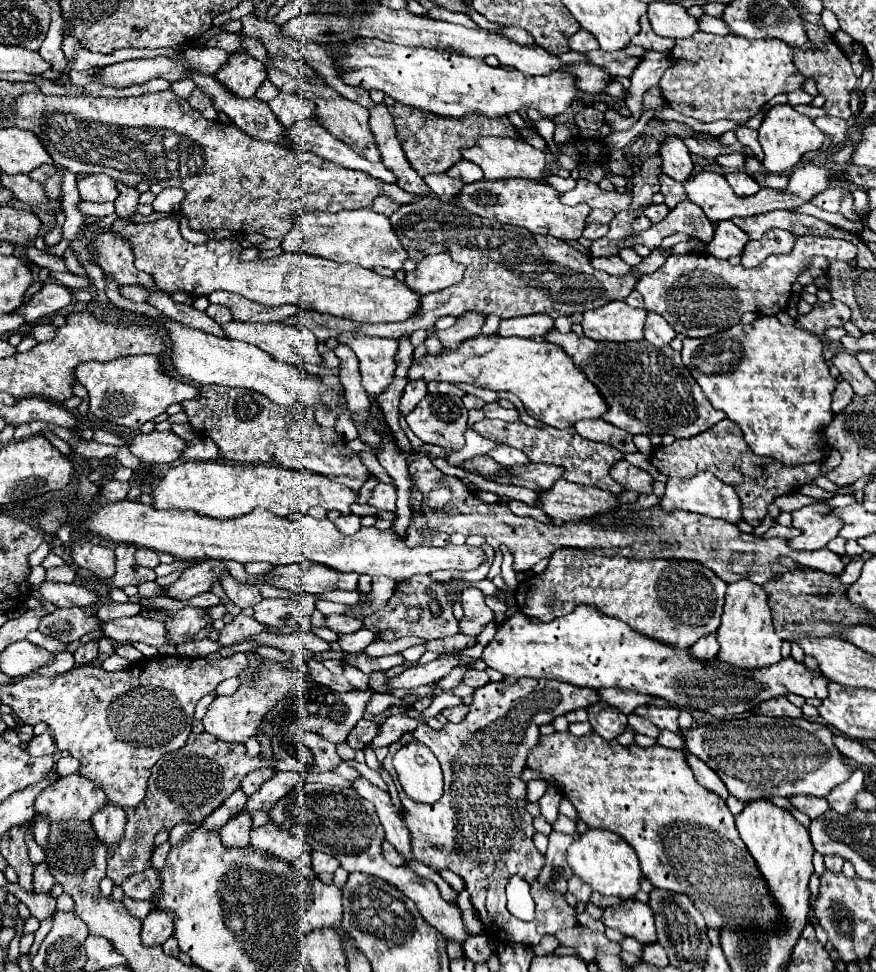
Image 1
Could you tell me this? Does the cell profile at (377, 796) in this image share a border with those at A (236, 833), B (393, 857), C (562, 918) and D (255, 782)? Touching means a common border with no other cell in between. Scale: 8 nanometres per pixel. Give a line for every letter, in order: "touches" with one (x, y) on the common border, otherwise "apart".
A: apart
B: touches (396, 850)
C: touches (410, 834)
D: apart

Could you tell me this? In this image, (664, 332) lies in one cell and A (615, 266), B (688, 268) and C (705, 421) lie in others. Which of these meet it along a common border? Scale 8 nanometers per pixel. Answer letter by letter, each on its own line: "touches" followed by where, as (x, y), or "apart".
A: apart
B: touches (665, 319)
C: touches (654, 345)

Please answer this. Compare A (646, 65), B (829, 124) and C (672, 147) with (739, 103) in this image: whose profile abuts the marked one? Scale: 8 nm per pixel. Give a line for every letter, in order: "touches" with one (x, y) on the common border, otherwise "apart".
A: touches (668, 67)
B: apart
C: apart

